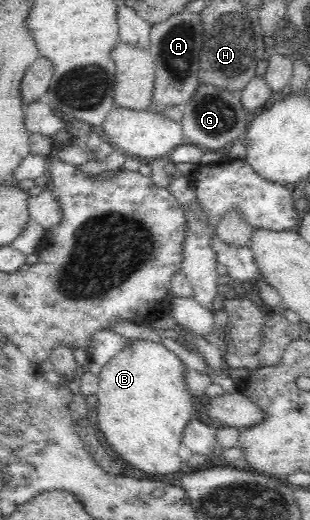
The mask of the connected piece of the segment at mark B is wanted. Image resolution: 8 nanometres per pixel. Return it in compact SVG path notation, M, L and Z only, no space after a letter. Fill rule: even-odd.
M135 340L125 346L123 352L113 356L98 376L96 395L99 406L93 411L93 419L106 443L126 462L126 468L145 474L143 477L169 476L184 469L184 463L179 457L183 432L189 421L198 415L191 401L193 394L182 379L184 370L185 366L179 358L162 343Z

